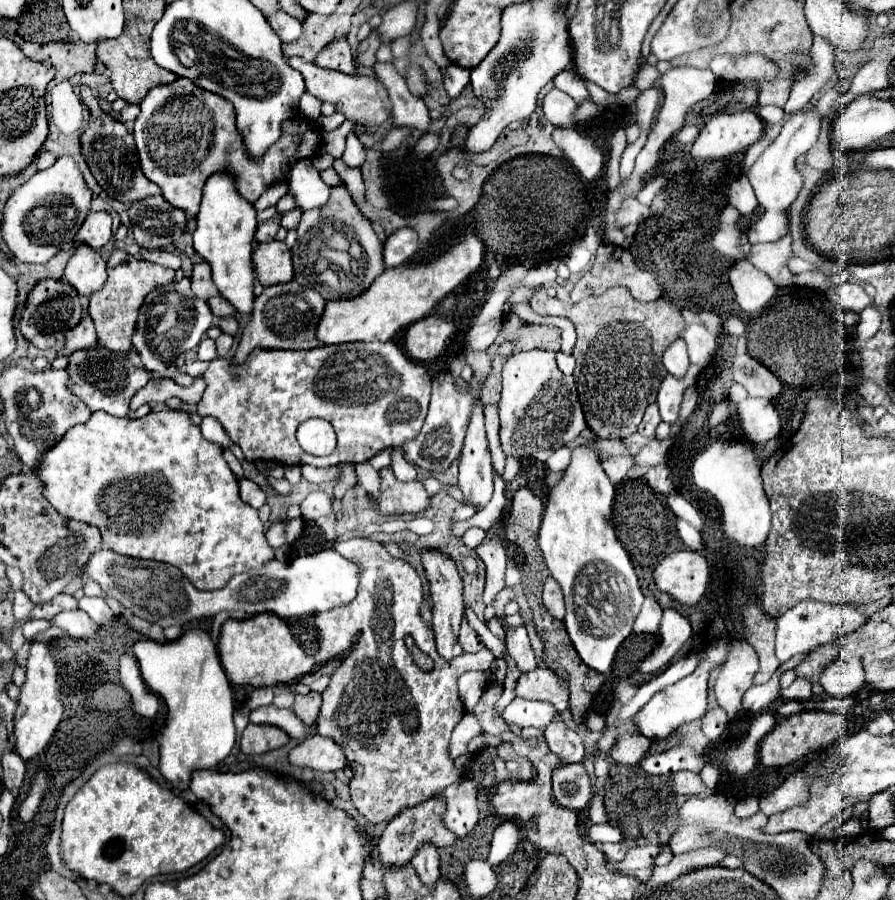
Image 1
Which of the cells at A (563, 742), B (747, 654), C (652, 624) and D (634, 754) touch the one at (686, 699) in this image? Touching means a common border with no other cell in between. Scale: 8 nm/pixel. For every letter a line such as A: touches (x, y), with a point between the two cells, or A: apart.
A: apart
B: touches (724, 655)
C: apart
D: touches (644, 736)

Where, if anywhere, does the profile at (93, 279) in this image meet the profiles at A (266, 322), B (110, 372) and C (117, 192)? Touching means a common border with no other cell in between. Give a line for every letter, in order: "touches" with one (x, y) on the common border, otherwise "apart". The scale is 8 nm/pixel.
A: apart
B: apart
C: apart

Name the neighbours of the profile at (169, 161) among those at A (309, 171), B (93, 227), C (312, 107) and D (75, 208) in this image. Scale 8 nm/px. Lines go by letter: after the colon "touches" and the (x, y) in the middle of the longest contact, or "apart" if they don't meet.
A: touches (294, 165)
B: apart
C: touches (305, 118)
D: apart

